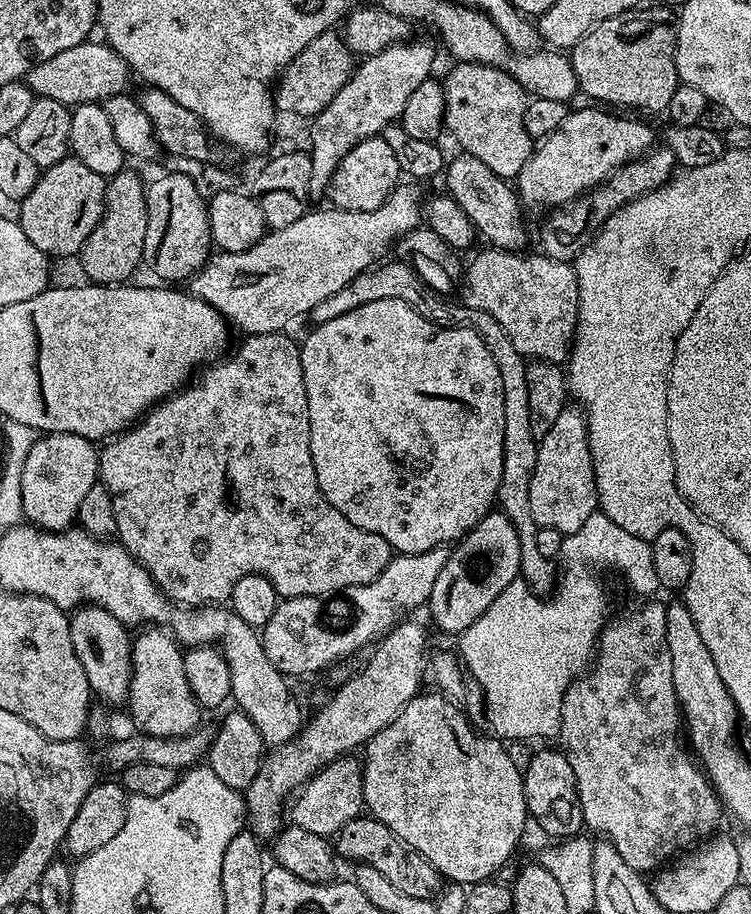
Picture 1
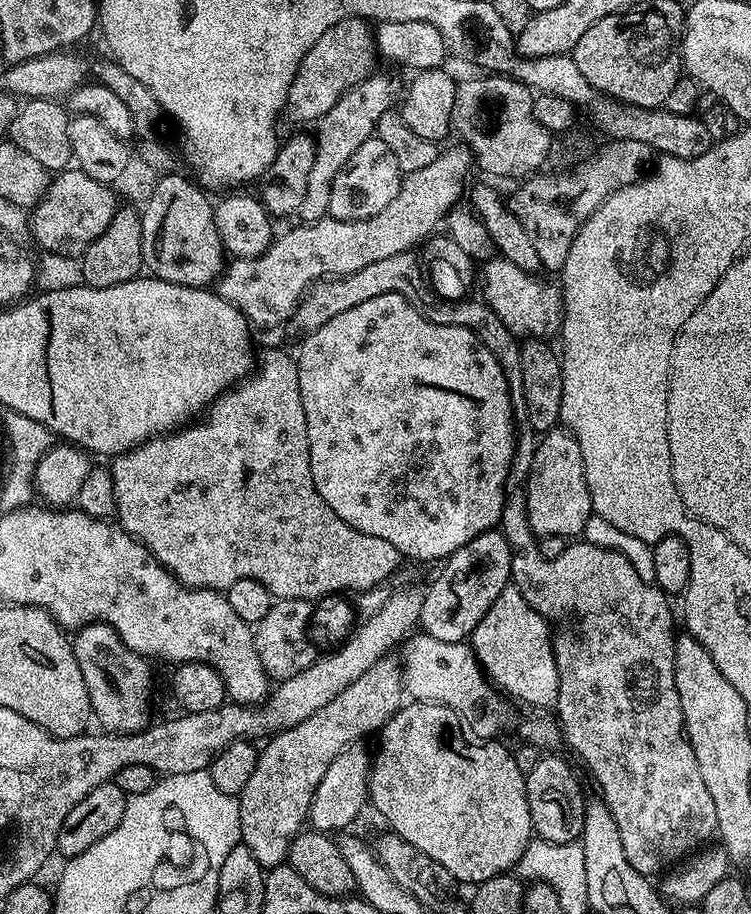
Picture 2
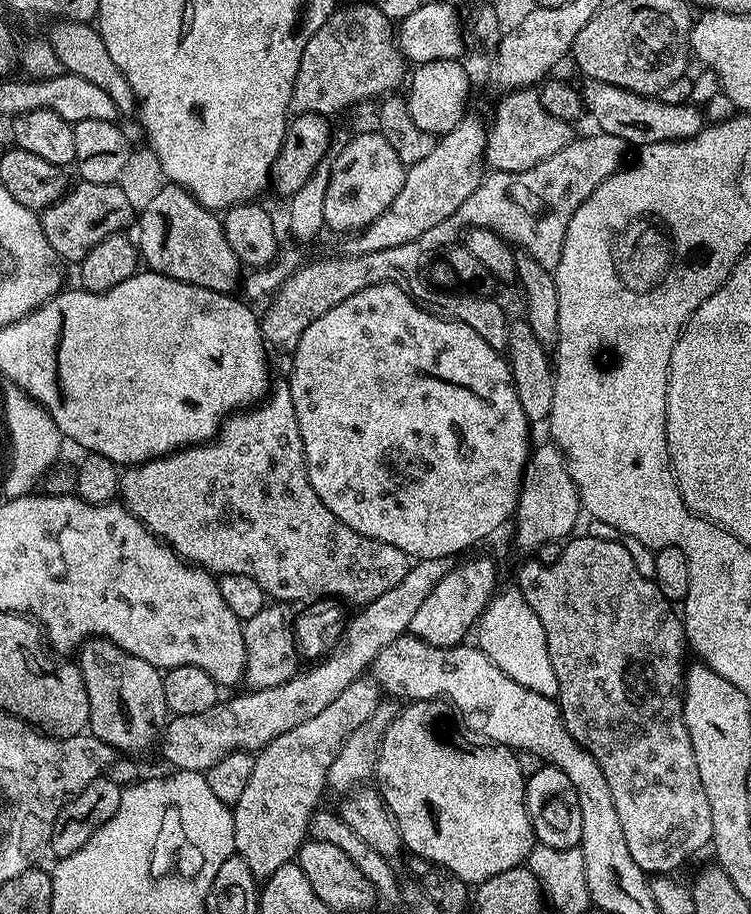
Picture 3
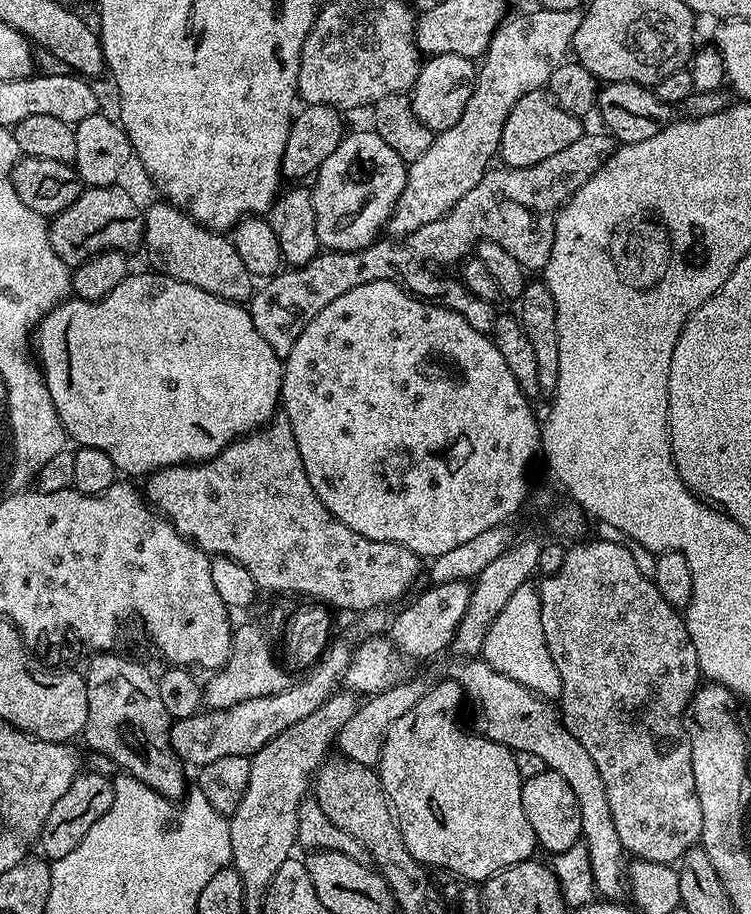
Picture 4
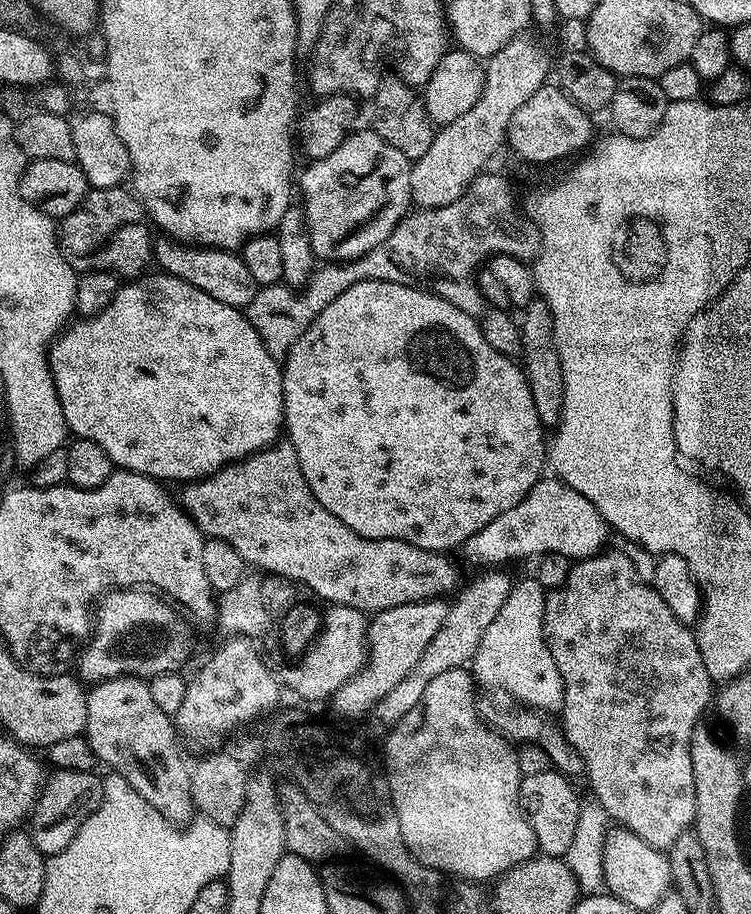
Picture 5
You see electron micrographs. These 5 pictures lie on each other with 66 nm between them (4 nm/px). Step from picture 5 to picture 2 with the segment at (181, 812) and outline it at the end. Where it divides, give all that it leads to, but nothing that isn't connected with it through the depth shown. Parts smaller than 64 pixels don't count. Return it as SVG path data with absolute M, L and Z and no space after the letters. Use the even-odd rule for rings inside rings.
M87 624L85 628L79 629L71 637L72 649L74 650L74 658L78 658L78 666L82 670L82 678L86 678L86 690L90 694L90 702L92 703L92 715L95 723L100 723L105 733L119 734L121 732L140 732L148 727L152 716L152 668L145 657L139 656L134 650L130 650L130 646L126 646L126 642L122 642L122 638L108 624Z

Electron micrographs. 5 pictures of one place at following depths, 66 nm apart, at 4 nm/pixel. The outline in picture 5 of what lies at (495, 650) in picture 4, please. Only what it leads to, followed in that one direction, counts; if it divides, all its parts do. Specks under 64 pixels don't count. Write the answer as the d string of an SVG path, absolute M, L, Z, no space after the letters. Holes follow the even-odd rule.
M517 579L513 583L506 602L502 602L502 610L498 610L498 615L494 617L494 622L490 622L482 643L478 645L478 654L471 662L470 671L481 689L493 688L496 692L505 692L516 699L513 701L523 702L537 710L559 709L563 705L562 678L544 641L542 604L539 599L528 604L526 581Z

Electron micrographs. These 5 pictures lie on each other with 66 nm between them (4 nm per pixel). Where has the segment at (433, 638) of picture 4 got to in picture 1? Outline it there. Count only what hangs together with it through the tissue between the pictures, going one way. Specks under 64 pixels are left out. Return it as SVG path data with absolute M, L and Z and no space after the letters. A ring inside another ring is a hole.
M493 510L449 551L446 566L442 566L442 574L434 581L434 590L430 590L426 612L442 631L462 633L473 626L502 590L519 576L518 530L514 530L514 522L510 522L503 512Z

